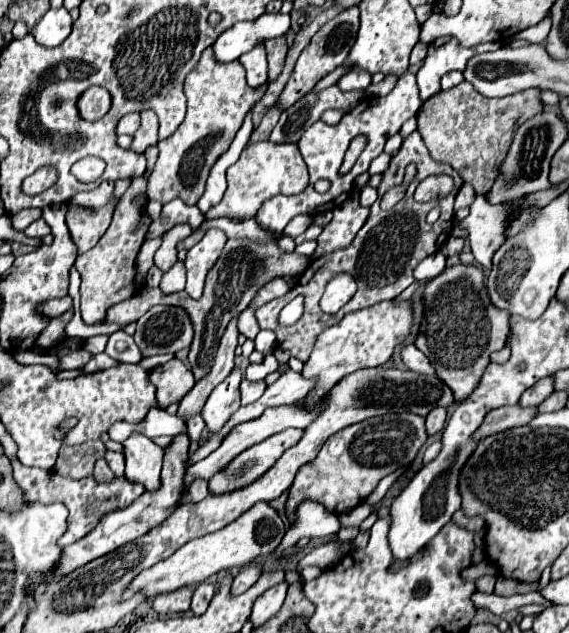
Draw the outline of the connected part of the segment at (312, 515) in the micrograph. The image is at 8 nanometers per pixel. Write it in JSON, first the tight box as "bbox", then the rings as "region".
{"bbox":[273,498,339,556],"region":[[[305,498],[293,514],[293,522],[287,528],[287,534],[283,536],[281,544],[273,550],[273,556],[281,556],[283,550],[291,548],[297,544],[299,538],[309,536],[309,538],[317,538],[317,536],[329,536],[333,532],[339,530],[339,520],[333,512],[329,512],[323,504],[313,502],[309,498]]]}

